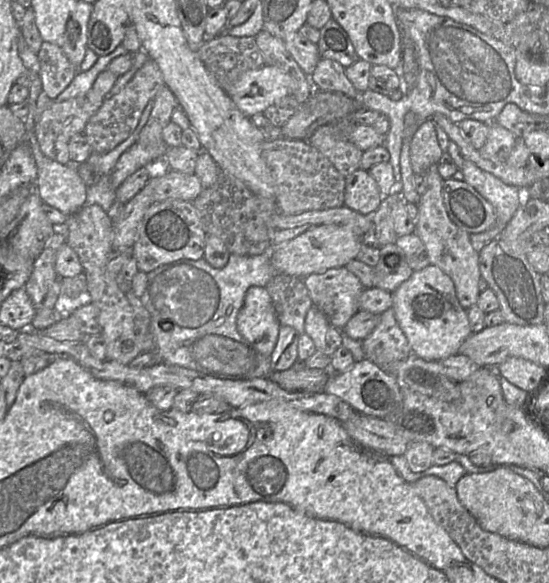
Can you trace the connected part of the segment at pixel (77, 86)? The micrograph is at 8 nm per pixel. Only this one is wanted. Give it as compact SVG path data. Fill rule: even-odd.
M121 44L113 52L105 56L99 56L96 63L87 71L75 75L71 83L55 99L55 102L62 102L76 98L90 91L99 73L107 70L109 63L116 57L129 53Z

